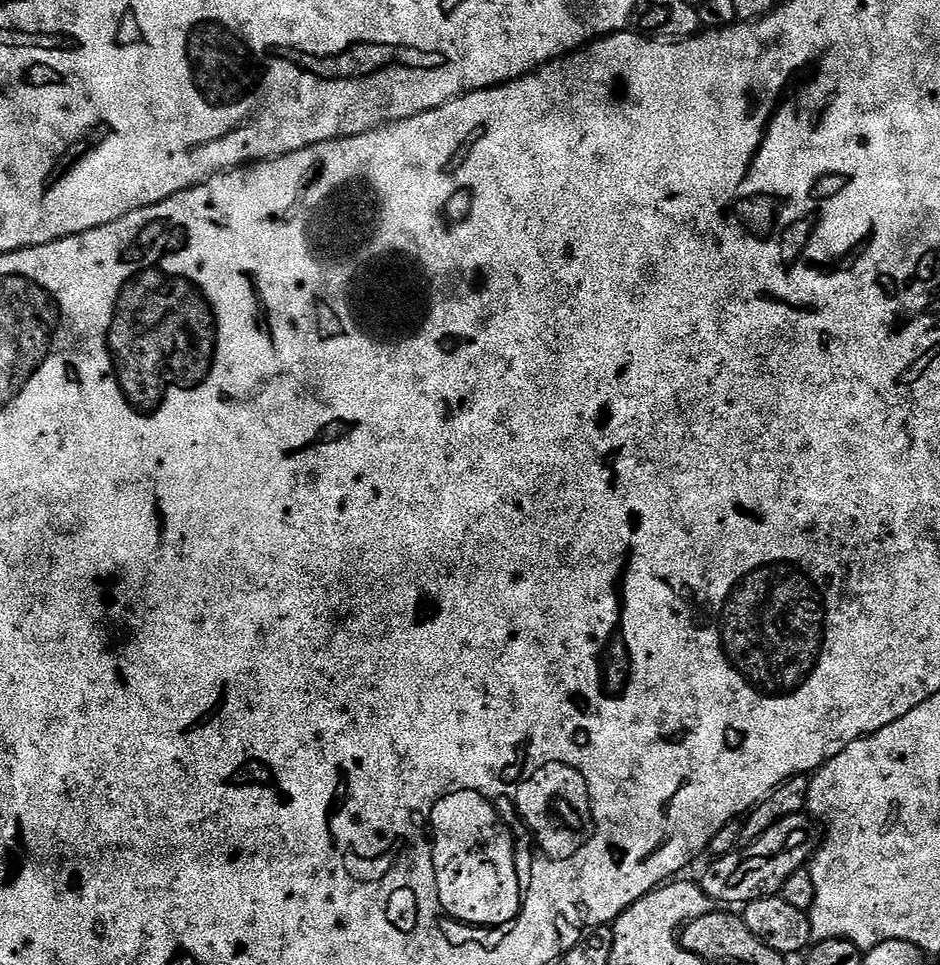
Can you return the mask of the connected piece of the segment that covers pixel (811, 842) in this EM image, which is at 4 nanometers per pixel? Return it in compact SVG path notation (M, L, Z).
M808 814L782 818L759 838L740 847L744 848L713 859L698 882L711 901L721 900L724 906L743 906L763 896L777 895L786 878L801 871L812 851L818 848L818 825Z

